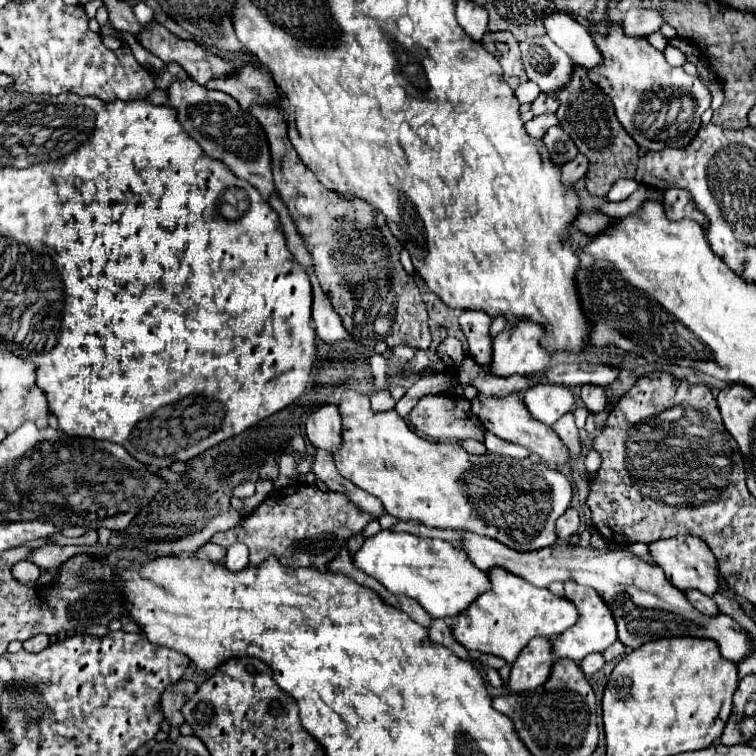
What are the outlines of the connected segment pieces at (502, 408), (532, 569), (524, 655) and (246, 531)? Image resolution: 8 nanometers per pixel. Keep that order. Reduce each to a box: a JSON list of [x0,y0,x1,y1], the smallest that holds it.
[[471,393,569,465],[455,531,753,661],[509,637,557,693],[211,483,375,569]]

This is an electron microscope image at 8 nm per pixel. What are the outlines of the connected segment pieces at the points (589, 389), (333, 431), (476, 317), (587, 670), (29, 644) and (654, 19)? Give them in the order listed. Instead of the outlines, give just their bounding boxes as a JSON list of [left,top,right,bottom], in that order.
[[581,385,607,413],[307,403,341,453],[459,311,491,365],[579,653,605,677],[23,635,49,653],[623,9,663,35]]

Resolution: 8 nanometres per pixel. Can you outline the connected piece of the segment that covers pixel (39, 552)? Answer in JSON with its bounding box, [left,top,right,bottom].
[27,545,87,569]

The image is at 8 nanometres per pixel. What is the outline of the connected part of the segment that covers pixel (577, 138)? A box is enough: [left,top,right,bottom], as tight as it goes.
[551,67,639,197]

